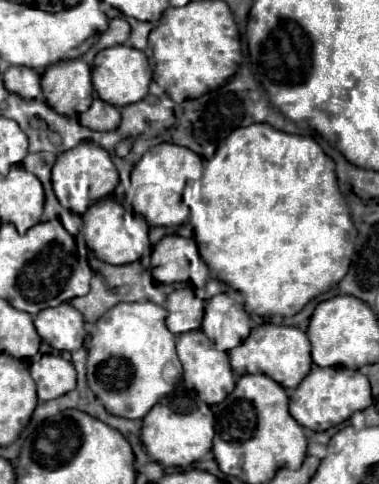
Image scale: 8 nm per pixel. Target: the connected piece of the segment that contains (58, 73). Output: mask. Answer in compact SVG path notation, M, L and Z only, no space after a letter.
M83 59L59 61L41 77L45 101L61 115L79 115L93 101L91 69Z

